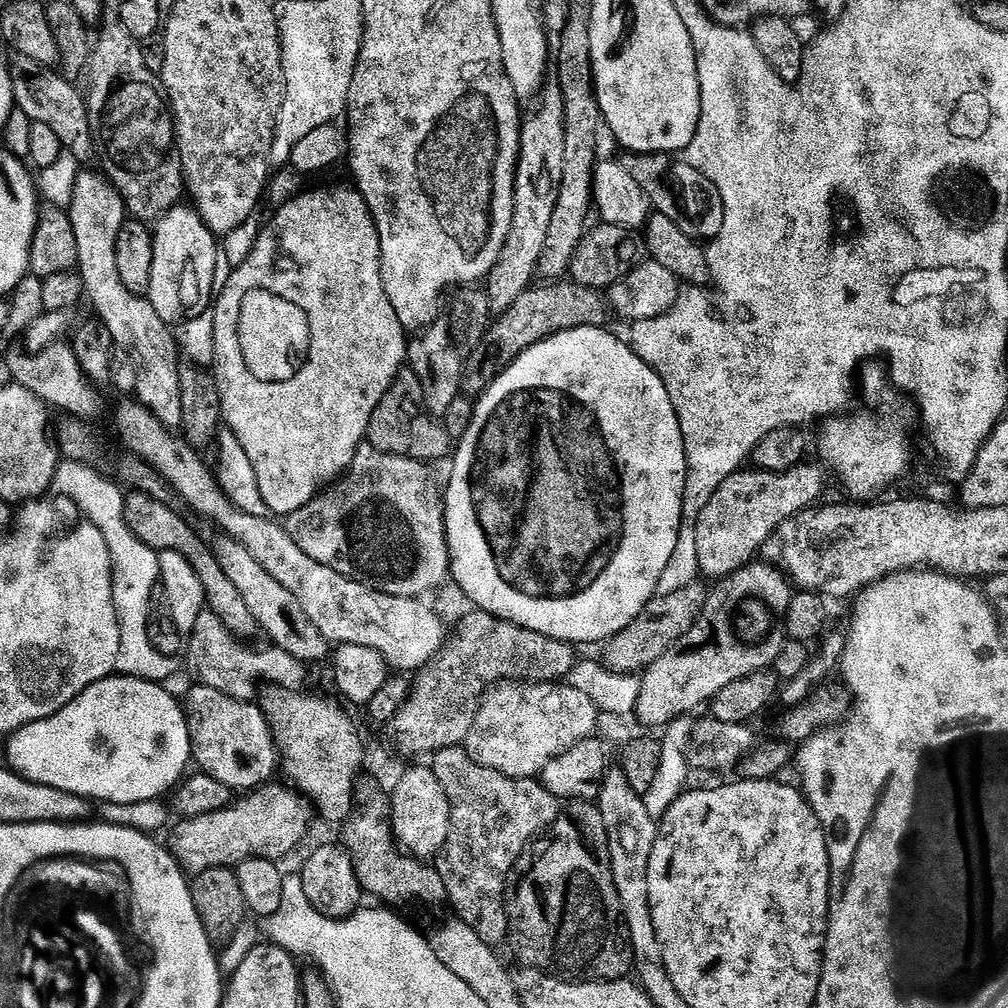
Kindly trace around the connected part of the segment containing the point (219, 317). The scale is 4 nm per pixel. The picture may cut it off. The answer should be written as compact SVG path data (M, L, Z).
M352 186L324 188L321 192L305 191L290 202L281 205L276 212L276 217L261 230L252 253L241 262L240 269L229 278L228 285L225 288L223 285L219 289L214 300L216 321L210 324L210 328L215 339L214 369L220 379L223 419L227 426L240 431L238 441L242 442L244 450L249 454L250 462L253 463L258 488L261 490L262 498L265 499L269 513L287 518L293 512L302 510L306 502L319 496L329 484L339 480L348 471L348 467L354 462L356 451L360 449L361 444L365 443L369 435L371 416L395 382L400 369L405 367L409 337L382 282L381 236L378 234L374 212L368 205L368 197Z

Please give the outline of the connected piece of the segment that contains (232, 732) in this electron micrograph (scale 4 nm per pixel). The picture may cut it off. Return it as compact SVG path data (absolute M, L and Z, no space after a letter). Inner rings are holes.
M197 686L186 699L186 711L188 713L188 727L192 729L192 748L194 754L204 754L208 752L206 746L226 746L226 738L234 738L238 748L238 764L242 764L242 790L255 790L271 781L272 776L282 764L282 752L278 747L277 738L273 728L268 722L259 703L247 700L235 700L218 690L205 686ZM256 734L264 734L268 740L268 752L256 750L256 754L240 754L244 752L250 742L256 742ZM244 760L244 762L240 762ZM248 760L248 762L246 762Z

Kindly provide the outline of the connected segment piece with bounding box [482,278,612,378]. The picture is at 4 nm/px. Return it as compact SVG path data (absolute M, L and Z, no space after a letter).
M568 278L544 283L548 284L533 283L516 301L503 309L505 312L497 320L495 317L491 321L482 348L484 368L489 372L489 377L499 376L527 348L533 348L538 342L557 336L559 332L575 328L603 328L609 323L607 320L612 316L612 308L603 291L577 284Z

